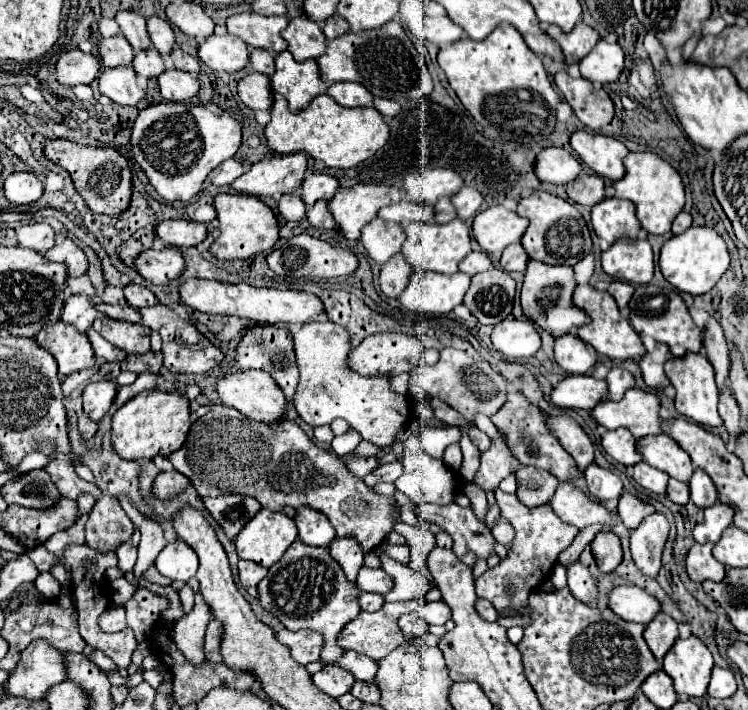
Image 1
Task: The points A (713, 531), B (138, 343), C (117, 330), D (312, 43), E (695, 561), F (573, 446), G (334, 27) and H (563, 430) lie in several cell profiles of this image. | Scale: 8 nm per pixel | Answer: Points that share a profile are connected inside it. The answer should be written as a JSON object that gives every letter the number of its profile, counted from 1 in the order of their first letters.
{"A":1,"B":2,"C":2,"D":3,"E":4,"F":5,"G":6,"H":5}

